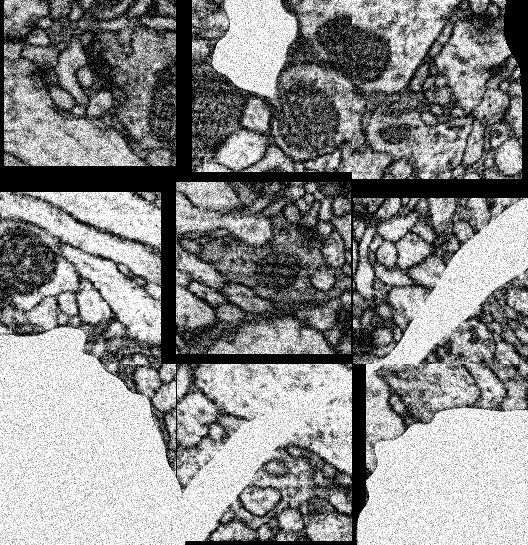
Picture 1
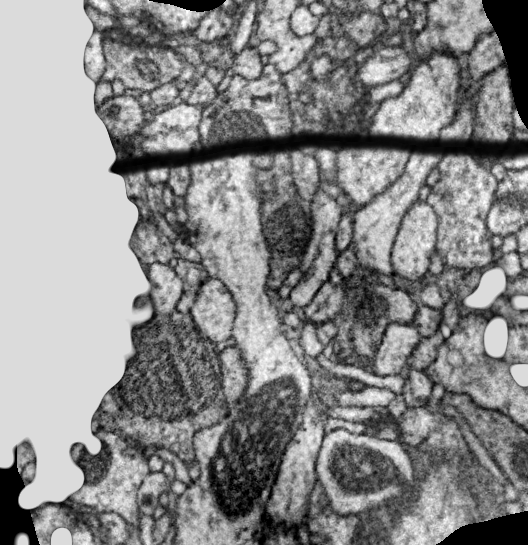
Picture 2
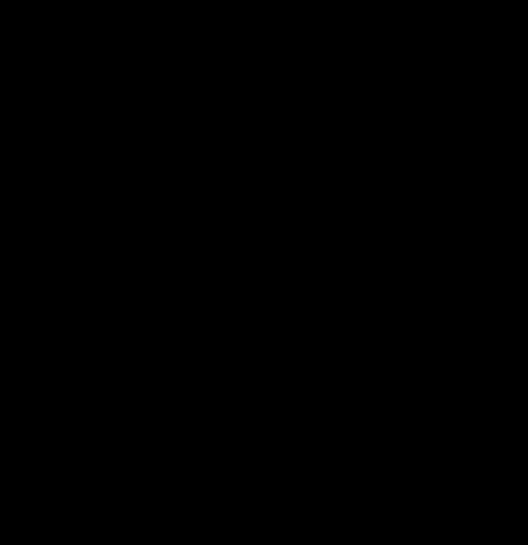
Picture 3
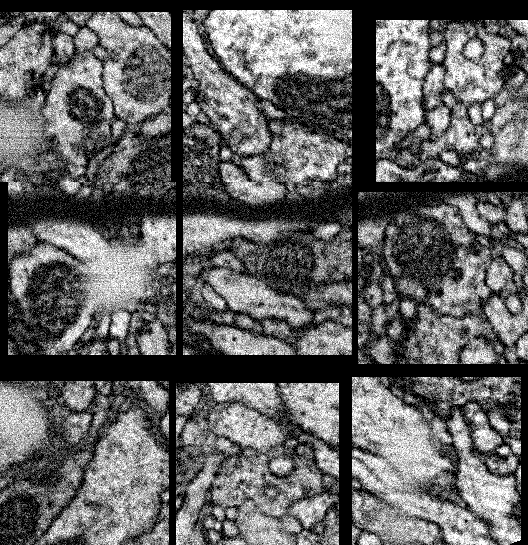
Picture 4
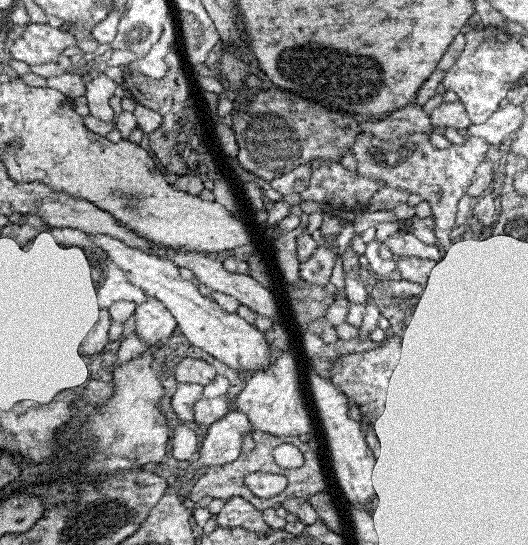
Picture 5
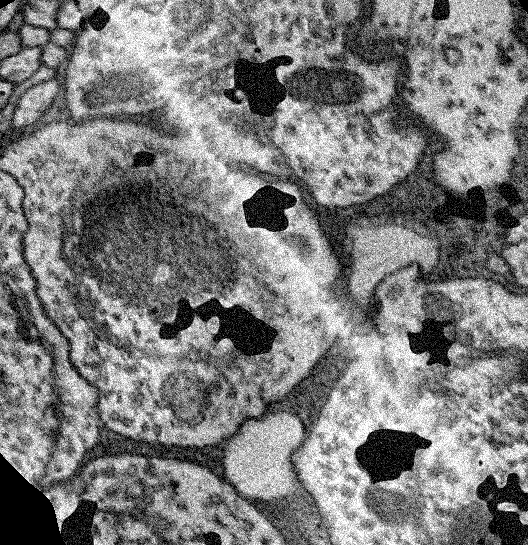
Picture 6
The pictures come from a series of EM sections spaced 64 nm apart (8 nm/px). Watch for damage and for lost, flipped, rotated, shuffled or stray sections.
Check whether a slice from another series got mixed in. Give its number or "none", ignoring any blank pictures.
6

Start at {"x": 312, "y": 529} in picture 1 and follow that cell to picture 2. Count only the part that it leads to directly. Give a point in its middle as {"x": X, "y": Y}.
{"x": 494, "y": 127}

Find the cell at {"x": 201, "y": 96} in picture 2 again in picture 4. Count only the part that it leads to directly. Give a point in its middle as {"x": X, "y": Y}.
{"x": 493, "y": 214}

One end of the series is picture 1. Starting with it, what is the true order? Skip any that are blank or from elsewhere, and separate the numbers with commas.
1, 5, 4, 2

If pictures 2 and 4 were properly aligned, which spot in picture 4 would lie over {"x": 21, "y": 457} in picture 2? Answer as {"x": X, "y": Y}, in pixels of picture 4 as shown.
{"x": 101, "y": 30}

